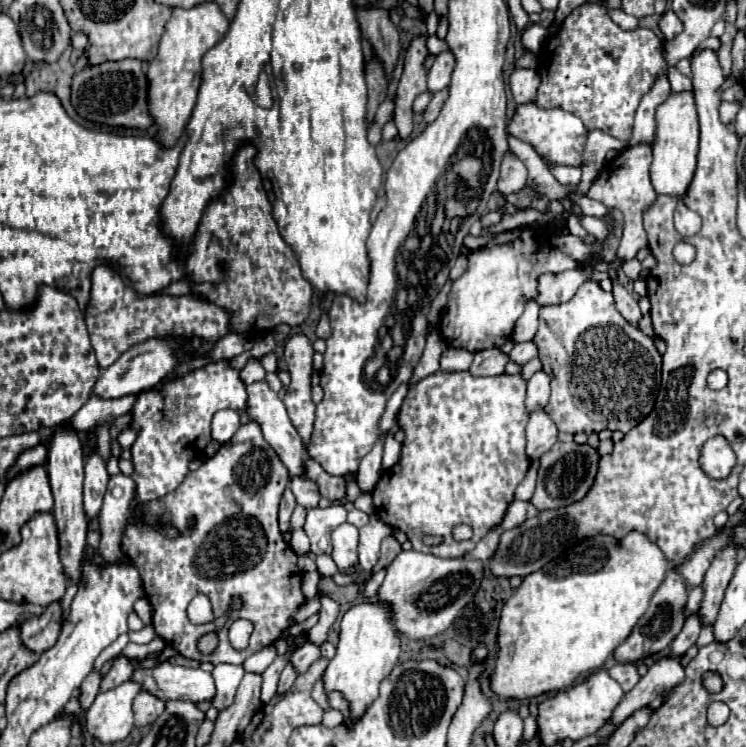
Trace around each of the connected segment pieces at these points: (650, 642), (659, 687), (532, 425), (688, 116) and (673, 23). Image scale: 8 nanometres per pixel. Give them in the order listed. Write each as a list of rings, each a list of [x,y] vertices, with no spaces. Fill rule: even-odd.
[[[669,570],[665,580],[661,582],[661,586],[657,588],[657,592],[651,598],[651,604],[647,608],[647,612],[641,616],[641,620],[635,624],[633,632],[629,634],[629,638],[613,652],[615,660],[625,664],[625,662],[637,662],[643,660],[647,656],[653,656],[657,652],[663,652],[669,648],[669,644],[673,642],[673,638],[679,634],[683,622],[685,622],[685,602],[689,596],[689,588],[683,584],[683,578],[675,572]]]
[[[663,656],[661,660],[657,660],[649,668],[649,672],[639,680],[639,684],[631,692],[627,692],[623,696],[623,700],[619,702],[619,706],[609,716],[607,724],[613,724],[617,728],[633,712],[649,706],[649,702],[653,702],[661,692],[665,692],[665,690],[681,684],[683,680],[685,680],[685,670],[679,664],[679,658],[667,658],[667,656]]]
[[[545,410],[533,412],[527,422],[527,456],[537,460],[541,454],[551,450],[551,446],[557,442],[557,434],[557,426]]]
[[[691,92],[671,94],[657,108],[657,140],[653,142],[653,164],[651,164],[651,184],[657,194],[683,198],[695,174],[699,150],[699,122]]]
[[[669,8],[669,10],[661,16],[659,28],[661,28],[661,32],[665,34],[665,40],[673,40],[673,38],[683,30],[683,22],[681,22],[681,20],[675,16],[675,12]]]

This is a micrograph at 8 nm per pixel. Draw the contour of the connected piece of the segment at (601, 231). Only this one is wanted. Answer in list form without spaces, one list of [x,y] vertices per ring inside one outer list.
[[[579,214],[577,216],[579,218],[579,222],[581,222],[581,226],[587,230],[587,232],[591,232],[597,240],[605,240],[607,238],[607,230],[605,230],[605,224],[597,218],[597,216],[587,216],[587,214]]]

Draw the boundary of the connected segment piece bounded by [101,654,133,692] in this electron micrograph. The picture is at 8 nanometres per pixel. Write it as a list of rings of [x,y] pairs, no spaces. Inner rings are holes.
[[[117,654],[117,656],[113,658],[113,662],[111,662],[109,674],[107,674],[107,676],[103,678],[103,682],[101,682],[101,690],[107,692],[107,690],[115,688],[117,684],[123,684],[125,680],[131,678],[131,674],[133,674],[133,664],[131,664],[131,660],[129,660],[127,656],[123,656],[123,654]]]

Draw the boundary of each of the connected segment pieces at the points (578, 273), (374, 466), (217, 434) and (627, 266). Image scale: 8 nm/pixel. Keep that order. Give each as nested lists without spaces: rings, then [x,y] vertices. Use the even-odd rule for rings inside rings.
[[[573,268],[573,270],[563,270],[559,274],[543,274],[537,280],[537,302],[539,306],[547,304],[561,304],[571,300],[571,296],[577,292],[577,288],[585,282],[585,270],[583,268]]]
[[[385,434],[383,438],[373,446],[373,450],[361,460],[359,472],[357,472],[357,482],[361,486],[363,492],[373,490],[373,486],[377,484],[377,472],[381,468],[381,458],[383,458],[383,442],[385,442]]]
[[[219,410],[215,412],[213,420],[211,420],[211,436],[225,444],[227,440],[231,440],[231,436],[237,432],[237,428],[241,426],[239,422],[239,414],[235,410]]]
[[[633,258],[633,260],[625,260],[625,262],[621,264],[621,268],[623,268],[623,272],[625,272],[631,280],[639,279],[641,264],[639,264],[639,260],[637,260],[637,258]]]

